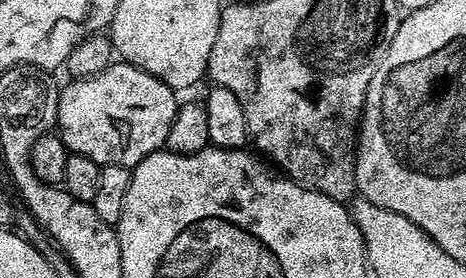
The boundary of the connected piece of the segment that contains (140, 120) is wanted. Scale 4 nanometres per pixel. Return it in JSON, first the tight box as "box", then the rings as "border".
{"box":[56,63,180,167],"border":[[[112,63],[104,71],[100,71],[96,75],[91,77],[80,77],[77,79],[67,80],[67,85],[64,84],[61,86],[59,95],[58,95],[58,124],[56,126],[56,132],[59,137],[62,138],[62,141],[66,145],[67,149],[71,153],[79,153],[84,155],[88,159],[92,159],[97,165],[125,165],[127,167],[133,167],[140,164],[142,160],[150,153],[157,153],[159,150],[165,146],[166,136],[168,131],[172,127],[172,119],[176,115],[180,101],[177,97],[175,90],[169,89],[163,81],[156,79],[152,75],[148,75],[143,69],[138,69],[134,65],[128,65],[125,63]]]}

